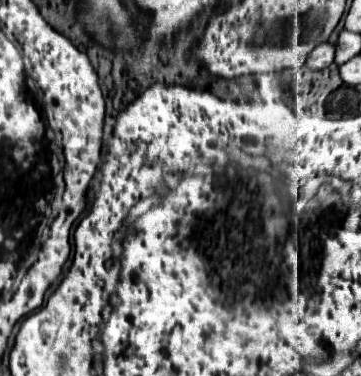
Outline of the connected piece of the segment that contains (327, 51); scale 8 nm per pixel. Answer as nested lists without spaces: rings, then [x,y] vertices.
[[[323,43],[323,45],[317,45],[313,49],[313,53],[309,53],[305,67],[309,67],[309,69],[325,69],[325,67],[329,67],[333,63],[333,59],[335,59],[333,45]]]

